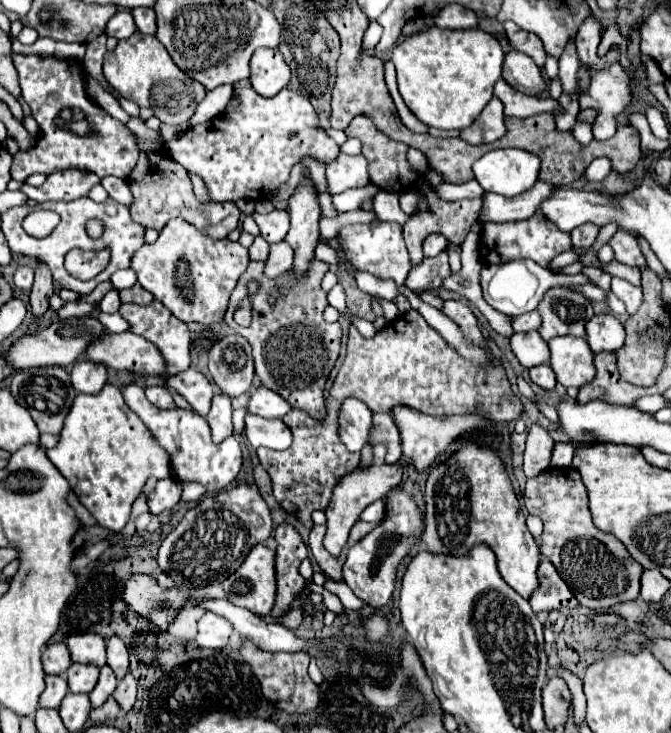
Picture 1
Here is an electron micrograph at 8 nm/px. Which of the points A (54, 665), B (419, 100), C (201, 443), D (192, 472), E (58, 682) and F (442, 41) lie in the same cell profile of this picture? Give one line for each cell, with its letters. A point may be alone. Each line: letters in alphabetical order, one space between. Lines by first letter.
A
B F
C D
E

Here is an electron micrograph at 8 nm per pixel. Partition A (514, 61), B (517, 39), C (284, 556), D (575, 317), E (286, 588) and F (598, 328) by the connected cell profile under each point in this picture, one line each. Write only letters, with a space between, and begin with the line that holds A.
A
B
C E
D
F

